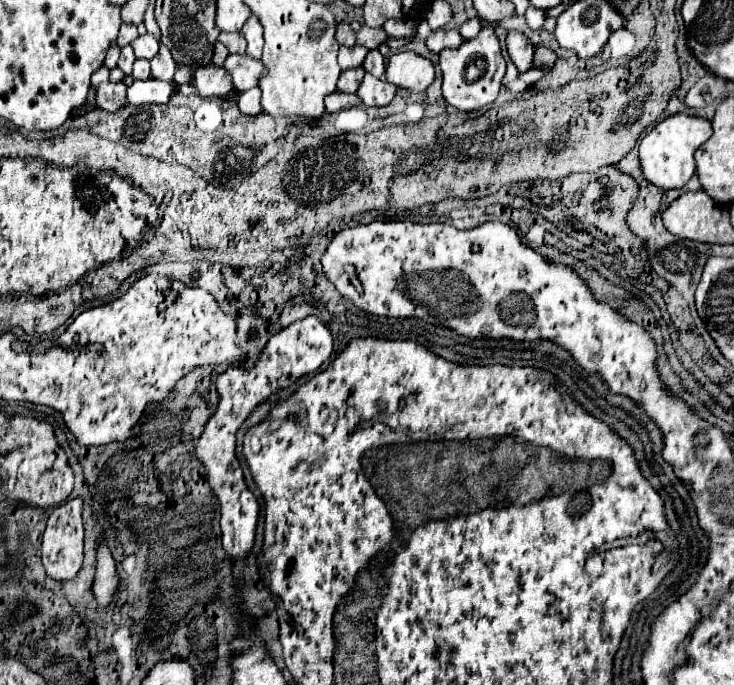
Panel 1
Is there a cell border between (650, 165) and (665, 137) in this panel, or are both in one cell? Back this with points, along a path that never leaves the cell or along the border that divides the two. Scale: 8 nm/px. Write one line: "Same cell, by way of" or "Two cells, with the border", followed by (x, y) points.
Same cell, by way of (656, 152)

